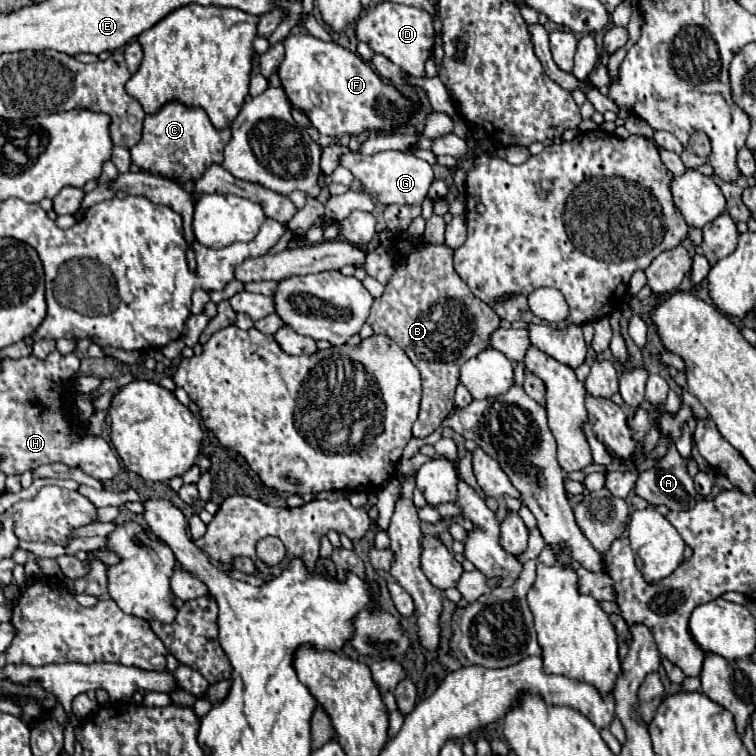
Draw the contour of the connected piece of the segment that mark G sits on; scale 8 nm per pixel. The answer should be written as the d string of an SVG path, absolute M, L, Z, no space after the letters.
M345 152L339 156L339 164L349 168L355 178L363 182L369 196L385 206L389 204L423 204L429 186L433 182L433 168L429 162L415 158L409 152L377 152L373 156L363 156L359 152Z

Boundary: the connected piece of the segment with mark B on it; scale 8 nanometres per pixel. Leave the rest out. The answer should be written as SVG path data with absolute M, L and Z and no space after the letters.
M401 238L393 246L399 250L395 272L385 286L381 298L373 302L367 324L375 334L389 336L405 350L417 366L423 380L423 400L413 436L433 434L441 422L453 412L453 396L459 384L459 368L469 358L489 348L491 334L499 328L499 316L477 300L461 276L453 268L453 248L447 244L427 242L419 238Z

